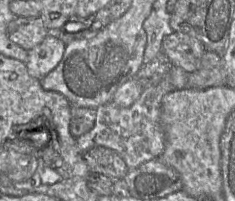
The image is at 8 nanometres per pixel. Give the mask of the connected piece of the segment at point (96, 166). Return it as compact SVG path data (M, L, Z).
M94 147L83 154L92 174L106 175L113 180L124 179L129 169L121 156L106 147Z

